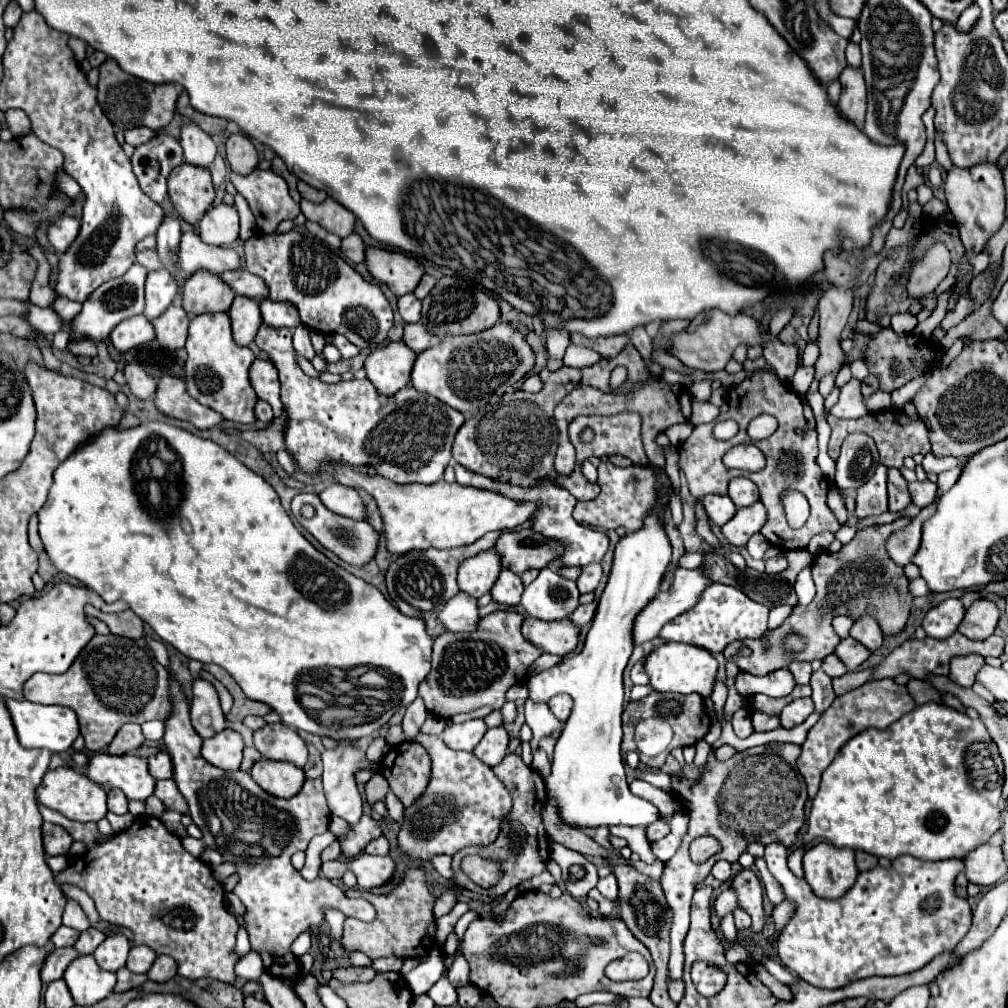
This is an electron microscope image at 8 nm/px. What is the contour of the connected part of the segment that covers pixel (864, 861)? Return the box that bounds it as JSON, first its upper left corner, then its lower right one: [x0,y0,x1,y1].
[856,850,878,872]

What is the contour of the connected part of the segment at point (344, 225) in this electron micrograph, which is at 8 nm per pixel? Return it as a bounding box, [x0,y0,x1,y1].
[300,198,356,238]

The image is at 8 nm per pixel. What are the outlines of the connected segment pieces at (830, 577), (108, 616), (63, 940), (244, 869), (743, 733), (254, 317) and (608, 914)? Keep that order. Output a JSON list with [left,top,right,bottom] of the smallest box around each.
[[724,518,912,676],[85,605,142,638],[52,926,80,948],[164,678,376,982],[732,708,754,738],[228,296,262,346],[588,888,616,918]]

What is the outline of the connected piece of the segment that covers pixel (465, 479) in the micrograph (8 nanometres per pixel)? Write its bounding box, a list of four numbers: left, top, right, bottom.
[454,464,610,566]

